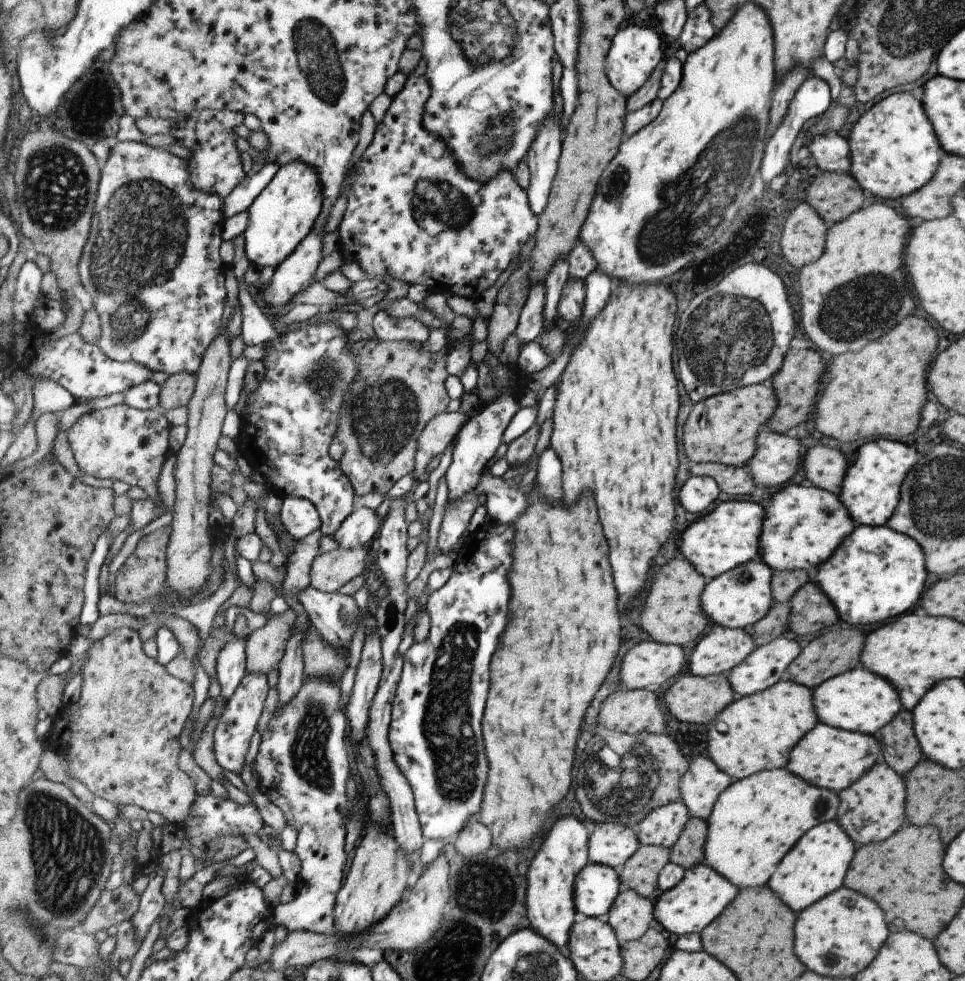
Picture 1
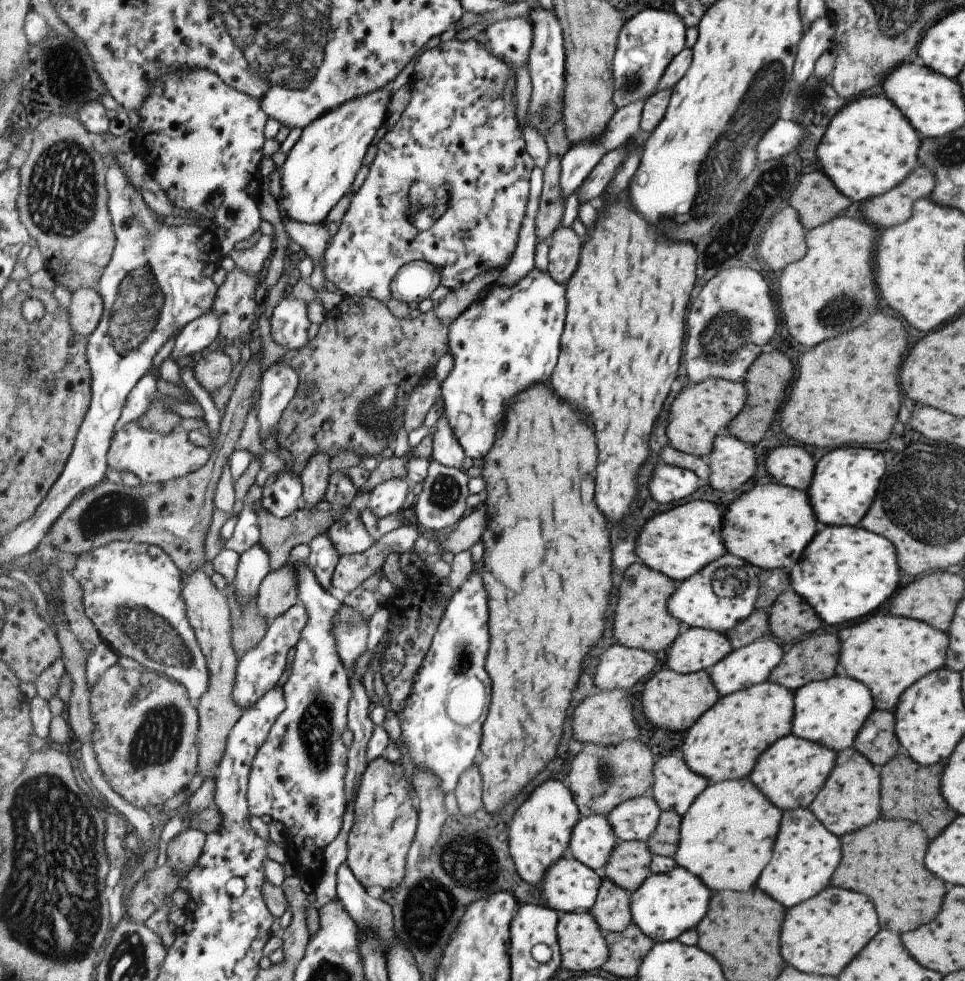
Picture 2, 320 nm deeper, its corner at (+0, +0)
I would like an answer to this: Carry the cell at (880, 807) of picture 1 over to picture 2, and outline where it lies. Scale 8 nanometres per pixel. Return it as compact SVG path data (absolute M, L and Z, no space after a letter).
M853 747L836 752L833 766L828 772L817 794L809 803L811 814L825 830L841 836L853 832L881 817L879 806L879 772L862 754Z

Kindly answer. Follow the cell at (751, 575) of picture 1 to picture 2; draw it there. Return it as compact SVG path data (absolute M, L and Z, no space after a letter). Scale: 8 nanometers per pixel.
M725 552L693 577L677 583L676 591L667 601L669 614L686 627L703 627L726 634L726 630L745 620L755 609L760 571L761 568Z

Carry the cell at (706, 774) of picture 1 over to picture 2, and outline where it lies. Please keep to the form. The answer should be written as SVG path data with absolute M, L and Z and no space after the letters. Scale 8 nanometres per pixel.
M671 754L658 758L655 763L650 794L663 811L676 810L684 817L710 783L708 778L699 776L683 757Z

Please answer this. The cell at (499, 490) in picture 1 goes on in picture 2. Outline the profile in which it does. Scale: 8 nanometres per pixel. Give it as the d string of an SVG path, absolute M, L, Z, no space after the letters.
M444 402L442 413L433 426L433 459L442 462L444 465L455 467L462 471L465 470L463 469L463 460L465 460L466 454L463 447L457 445L458 438L455 436L455 432L453 432L453 429L451 428Z

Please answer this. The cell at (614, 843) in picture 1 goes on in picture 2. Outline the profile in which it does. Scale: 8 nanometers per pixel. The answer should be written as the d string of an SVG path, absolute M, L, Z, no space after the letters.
M602 814L582 816L575 825L569 853L591 867L600 877L606 877L606 864L620 840L609 819Z

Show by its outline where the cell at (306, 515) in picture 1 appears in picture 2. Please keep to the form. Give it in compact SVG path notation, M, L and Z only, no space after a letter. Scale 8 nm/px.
M283 471L267 477L263 486L261 502L265 509L276 517L287 518L299 510L299 500L304 496L304 484L301 474Z

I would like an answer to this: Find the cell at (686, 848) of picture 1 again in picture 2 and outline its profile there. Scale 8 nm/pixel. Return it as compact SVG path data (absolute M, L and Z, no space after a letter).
M676 810L662 812L658 828L647 842L653 854L674 858L679 846L682 818Z

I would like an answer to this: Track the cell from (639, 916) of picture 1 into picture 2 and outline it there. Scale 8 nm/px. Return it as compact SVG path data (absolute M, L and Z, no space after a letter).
M609 877L603 878L597 902L589 912L605 933L621 932L633 922L630 893Z

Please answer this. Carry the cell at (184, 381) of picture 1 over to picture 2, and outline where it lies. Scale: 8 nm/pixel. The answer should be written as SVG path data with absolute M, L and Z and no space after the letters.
M222 349L209 350L196 366L198 381L212 394L225 386L233 376L234 363Z

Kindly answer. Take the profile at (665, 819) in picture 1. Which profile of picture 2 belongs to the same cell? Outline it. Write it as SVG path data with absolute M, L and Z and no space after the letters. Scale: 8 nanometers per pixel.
M651 794L623 801L606 817L622 841L645 841L658 828L662 807Z

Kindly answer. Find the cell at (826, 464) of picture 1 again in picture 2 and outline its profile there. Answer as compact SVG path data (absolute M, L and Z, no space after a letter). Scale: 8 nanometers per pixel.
M777 446L772 448L765 462L764 472L775 480L792 489L806 492L813 474L813 460L801 446Z

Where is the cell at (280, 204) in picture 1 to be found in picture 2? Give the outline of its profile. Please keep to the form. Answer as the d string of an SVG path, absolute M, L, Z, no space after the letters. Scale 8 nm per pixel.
M388 88L354 98L336 106L302 130L301 138L291 149L280 169L283 213L302 223L322 223L339 200L351 190L359 168L364 165L369 148L376 142L385 124L392 93Z

